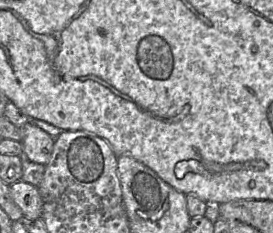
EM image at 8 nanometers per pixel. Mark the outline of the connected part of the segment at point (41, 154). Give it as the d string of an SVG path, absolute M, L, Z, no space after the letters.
M27 122L20 128L23 136L22 156L31 162L46 165L51 157L55 138L31 122Z

